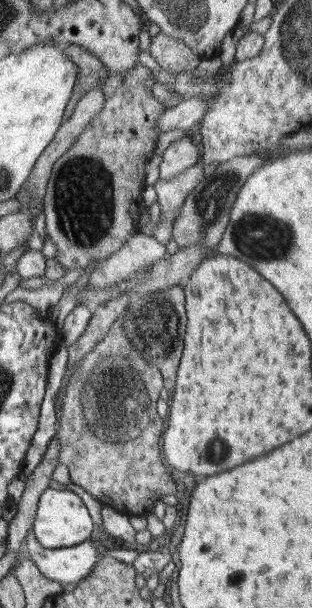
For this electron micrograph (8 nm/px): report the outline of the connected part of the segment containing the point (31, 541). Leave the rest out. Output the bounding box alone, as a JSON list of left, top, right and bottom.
[25,530,99,584]

